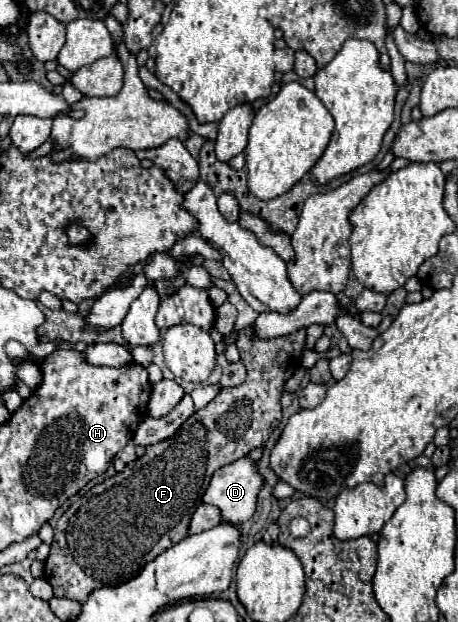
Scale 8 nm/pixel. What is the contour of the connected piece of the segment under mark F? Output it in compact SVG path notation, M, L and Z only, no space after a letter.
M249 327L239 331L237 349L241 353L241 361L247 367L245 383L237 387L223 387L219 395L211 403L207 403L203 409L197 409L173 437L147 445L145 453L137 457L133 463L127 463L121 473L115 473L103 483L91 487L81 497L81 501L77 501L77 509L73 511L73 515L71 515L71 509L61 515L61 519L55 525L51 555L45 561L45 579L53 585L55 597L75 599L85 603L95 589L105 585L113 585L113 587L123 585L129 579L137 577L149 561L153 561L159 553L163 553L165 549L169 549L171 545L175 545L187 535L189 521L195 509L203 503L201 499L209 487L213 473L219 471L223 465L229 465L249 455L253 449L263 447L265 441L271 437L271 433L279 427L281 423L279 399L283 393L283 385L301 365L303 347L305 347L305 329L285 337L267 339L267 341L255 339Z

